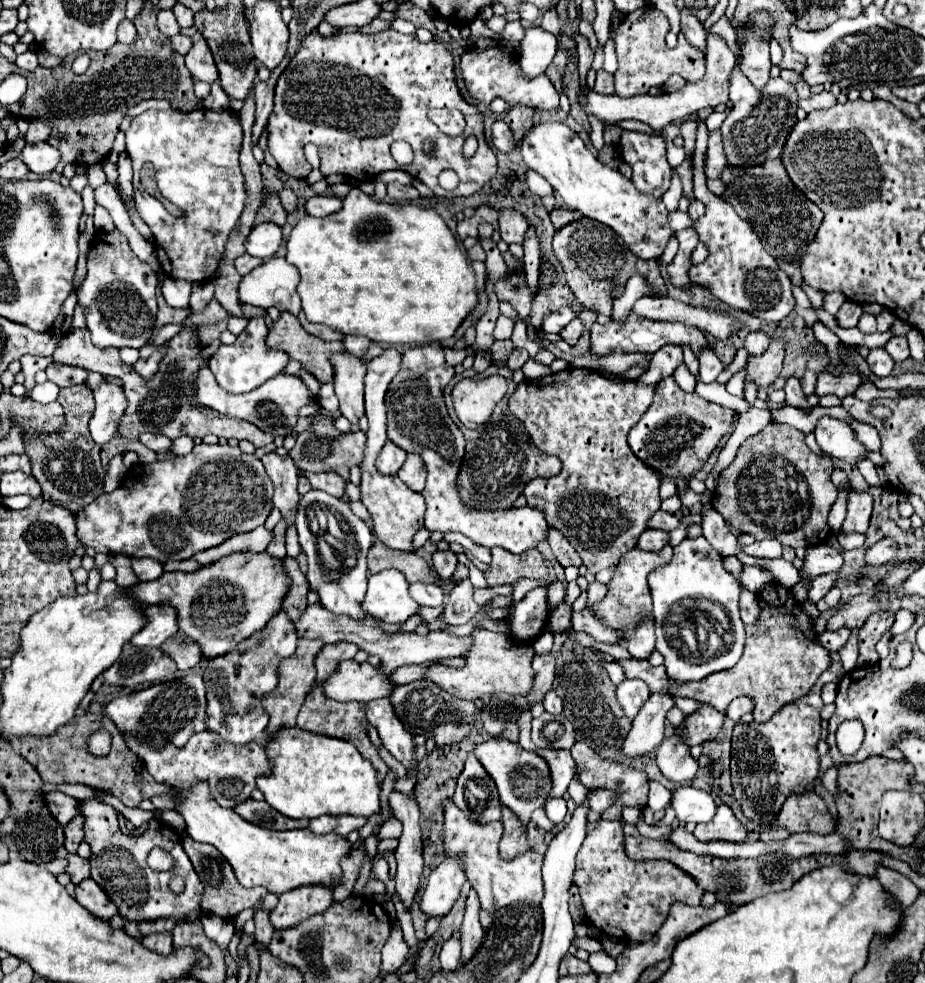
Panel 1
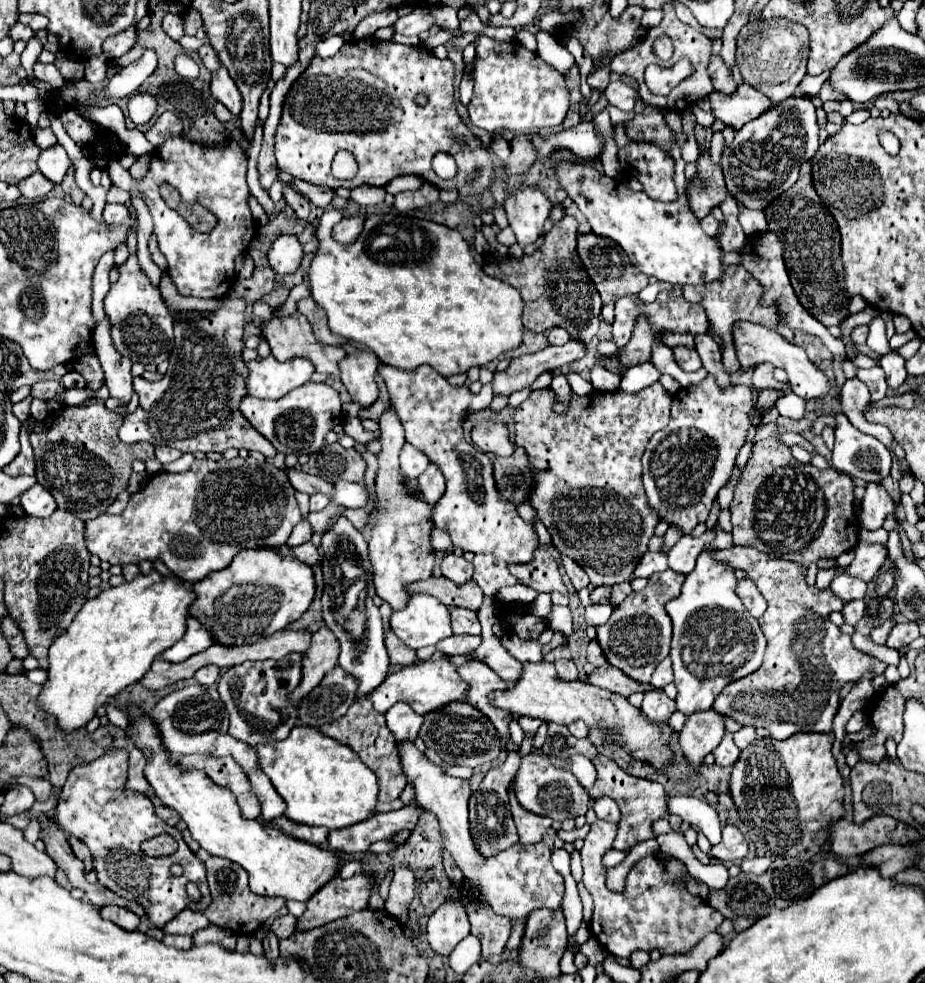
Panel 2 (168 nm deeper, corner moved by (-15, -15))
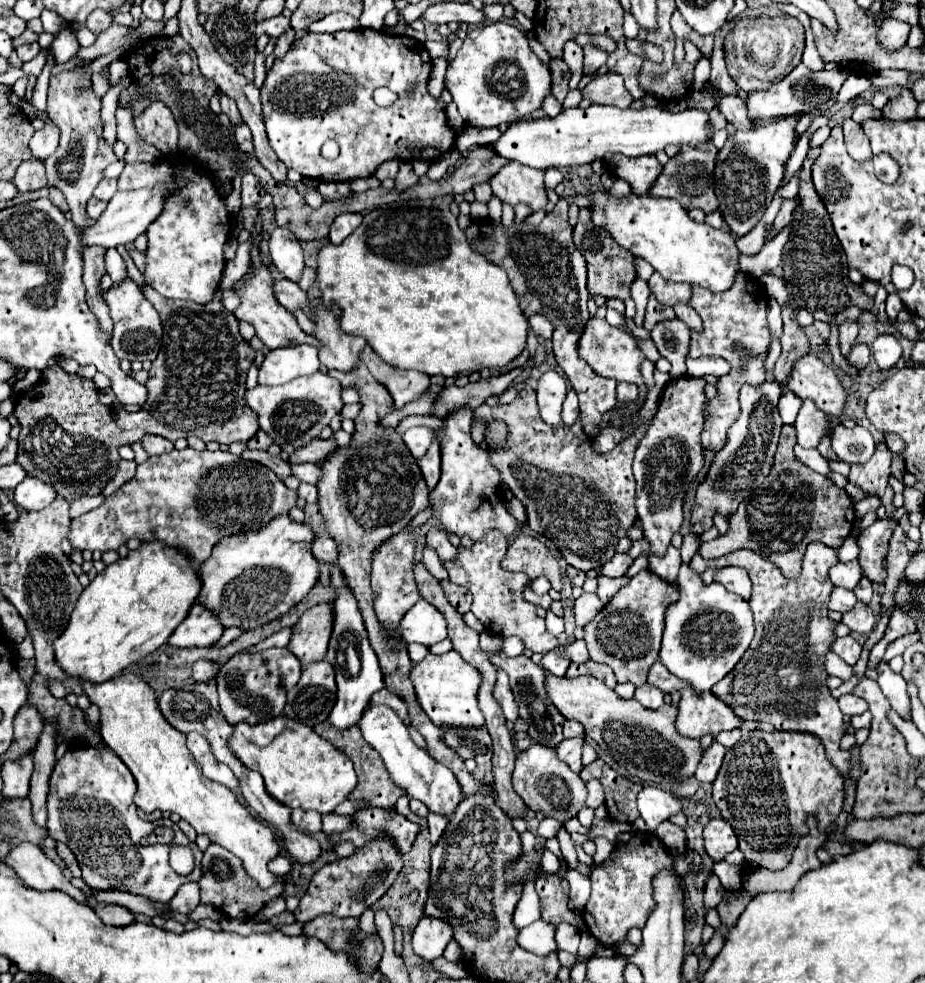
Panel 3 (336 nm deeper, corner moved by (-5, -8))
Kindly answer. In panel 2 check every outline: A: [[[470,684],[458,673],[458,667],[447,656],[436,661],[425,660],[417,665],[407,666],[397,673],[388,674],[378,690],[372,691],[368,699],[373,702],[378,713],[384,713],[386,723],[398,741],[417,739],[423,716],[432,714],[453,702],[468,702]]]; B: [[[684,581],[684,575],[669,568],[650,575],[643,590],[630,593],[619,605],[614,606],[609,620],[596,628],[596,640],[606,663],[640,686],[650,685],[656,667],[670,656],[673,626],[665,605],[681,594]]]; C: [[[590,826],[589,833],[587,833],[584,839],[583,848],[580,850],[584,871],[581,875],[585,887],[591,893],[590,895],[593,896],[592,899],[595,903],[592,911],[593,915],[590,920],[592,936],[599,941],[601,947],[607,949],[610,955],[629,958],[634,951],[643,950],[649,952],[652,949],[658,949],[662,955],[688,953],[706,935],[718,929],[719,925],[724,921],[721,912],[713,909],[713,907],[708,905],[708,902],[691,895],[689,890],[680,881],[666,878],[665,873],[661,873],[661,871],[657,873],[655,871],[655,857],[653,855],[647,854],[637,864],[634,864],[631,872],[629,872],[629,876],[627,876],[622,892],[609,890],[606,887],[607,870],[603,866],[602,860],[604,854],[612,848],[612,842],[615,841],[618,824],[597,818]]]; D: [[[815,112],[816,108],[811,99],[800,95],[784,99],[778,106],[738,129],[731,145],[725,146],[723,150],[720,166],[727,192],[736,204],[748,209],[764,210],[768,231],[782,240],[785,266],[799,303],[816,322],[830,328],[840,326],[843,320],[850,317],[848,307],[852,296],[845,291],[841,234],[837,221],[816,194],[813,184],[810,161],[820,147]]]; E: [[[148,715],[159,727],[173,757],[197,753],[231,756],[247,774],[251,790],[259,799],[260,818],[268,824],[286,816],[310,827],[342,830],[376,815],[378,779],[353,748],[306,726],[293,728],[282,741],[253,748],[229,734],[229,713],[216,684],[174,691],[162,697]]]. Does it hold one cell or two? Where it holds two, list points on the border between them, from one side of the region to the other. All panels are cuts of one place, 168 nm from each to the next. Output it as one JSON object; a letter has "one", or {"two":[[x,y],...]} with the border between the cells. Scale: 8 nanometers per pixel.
{"A":{"two":[[385,713],[395,702],[402,700],[422,716]]},"B":"one","C":"one","D":{"two":[[809,161],[806,160],[800,166],[798,176],[793,185],[785,190],[765,210]]},"E":{"two":[[254,748],[260,769],[286,805],[284,815]]}}

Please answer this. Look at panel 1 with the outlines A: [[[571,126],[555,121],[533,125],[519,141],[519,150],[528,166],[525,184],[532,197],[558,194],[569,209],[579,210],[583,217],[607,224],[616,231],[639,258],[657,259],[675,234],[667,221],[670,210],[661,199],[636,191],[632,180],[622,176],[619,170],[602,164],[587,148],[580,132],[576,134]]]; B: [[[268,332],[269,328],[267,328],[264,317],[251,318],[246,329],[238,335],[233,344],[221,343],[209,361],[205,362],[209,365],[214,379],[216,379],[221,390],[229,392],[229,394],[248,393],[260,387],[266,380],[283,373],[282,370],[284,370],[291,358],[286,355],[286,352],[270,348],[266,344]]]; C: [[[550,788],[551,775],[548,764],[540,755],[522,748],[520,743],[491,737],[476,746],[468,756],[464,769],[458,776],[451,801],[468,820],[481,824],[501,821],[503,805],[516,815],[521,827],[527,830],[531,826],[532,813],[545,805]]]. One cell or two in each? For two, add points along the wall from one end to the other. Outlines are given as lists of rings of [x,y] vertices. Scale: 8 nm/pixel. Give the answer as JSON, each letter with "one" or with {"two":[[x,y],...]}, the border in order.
{"A":{"two":[[528,169],[539,173],[554,192]]},"B":"one","C":{"two":[[472,753],[491,778],[502,804]]}}

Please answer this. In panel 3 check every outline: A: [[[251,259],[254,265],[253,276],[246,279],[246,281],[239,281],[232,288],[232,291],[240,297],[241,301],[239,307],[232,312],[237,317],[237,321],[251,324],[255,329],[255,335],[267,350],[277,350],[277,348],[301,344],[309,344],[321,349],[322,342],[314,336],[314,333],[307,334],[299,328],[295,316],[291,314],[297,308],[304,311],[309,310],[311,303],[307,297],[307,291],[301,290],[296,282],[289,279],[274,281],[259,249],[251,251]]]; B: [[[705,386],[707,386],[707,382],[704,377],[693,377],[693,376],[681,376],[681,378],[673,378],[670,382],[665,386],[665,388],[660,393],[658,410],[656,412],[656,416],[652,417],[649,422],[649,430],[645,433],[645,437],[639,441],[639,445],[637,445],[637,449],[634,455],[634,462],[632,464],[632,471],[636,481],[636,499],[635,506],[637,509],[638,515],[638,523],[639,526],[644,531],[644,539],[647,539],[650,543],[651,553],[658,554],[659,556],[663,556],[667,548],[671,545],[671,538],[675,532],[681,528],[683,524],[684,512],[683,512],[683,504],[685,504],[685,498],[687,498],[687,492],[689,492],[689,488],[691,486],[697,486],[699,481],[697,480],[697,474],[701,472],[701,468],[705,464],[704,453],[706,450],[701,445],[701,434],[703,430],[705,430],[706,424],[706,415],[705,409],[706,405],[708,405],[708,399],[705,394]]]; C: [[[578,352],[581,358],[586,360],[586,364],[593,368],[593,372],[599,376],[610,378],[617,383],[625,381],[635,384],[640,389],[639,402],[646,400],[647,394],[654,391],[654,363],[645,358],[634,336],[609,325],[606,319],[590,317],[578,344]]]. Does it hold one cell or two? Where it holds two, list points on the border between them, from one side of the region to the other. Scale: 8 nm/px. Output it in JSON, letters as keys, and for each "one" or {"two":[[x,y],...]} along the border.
{"A":{"two":[[274,281],[274,297],[290,312]]},"B":"one","C":{"two":[[644,357],[639,364],[639,370],[649,392]]}}

